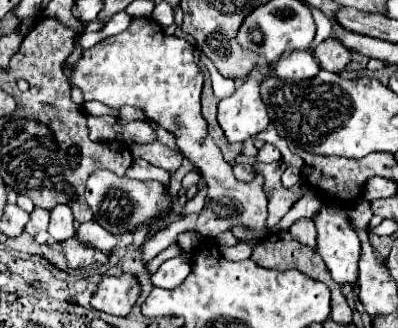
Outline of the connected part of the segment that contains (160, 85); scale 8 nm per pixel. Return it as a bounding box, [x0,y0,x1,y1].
[64,17,266,261]

